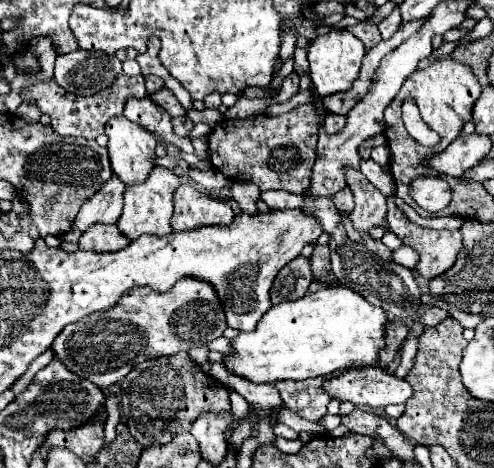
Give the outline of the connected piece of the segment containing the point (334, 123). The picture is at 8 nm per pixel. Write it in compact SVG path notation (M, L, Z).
M328 114L328 116L324 118L324 130L326 130L328 134L336 134L336 132L340 132L340 130L344 128L344 124L346 124L346 116Z

